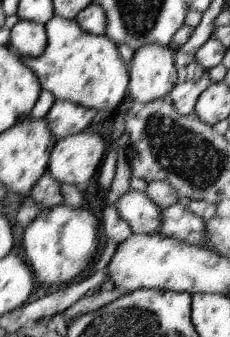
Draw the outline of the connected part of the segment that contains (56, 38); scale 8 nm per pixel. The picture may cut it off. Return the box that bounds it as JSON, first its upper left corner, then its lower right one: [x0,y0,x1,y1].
[23,16,129,112]

